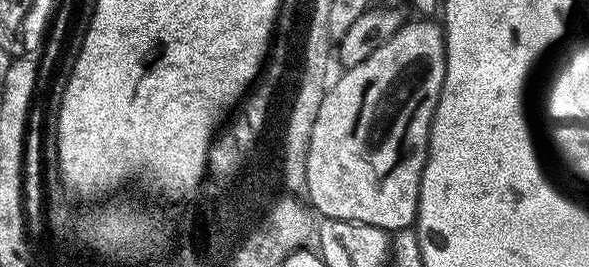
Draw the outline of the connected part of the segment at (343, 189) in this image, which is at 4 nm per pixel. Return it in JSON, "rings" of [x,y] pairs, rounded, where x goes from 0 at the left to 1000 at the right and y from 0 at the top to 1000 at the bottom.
{"rings":[[[739,75],[711,79],[718,82],[693,79],[659,157],[647,165],[647,180],[640,180],[633,195],[633,210],[613,225],[613,240],[584,258],[582,281],[570,300],[569,326],[562,322],[553,341],[543,419],[538,423],[537,464],[531,472],[530,521],[525,524],[521,704],[518,715],[520,738],[528,738],[530,760],[526,757],[526,768],[535,787],[542,783],[542,801],[550,816],[637,843],[655,869],[689,861],[703,835],[705,798],[711,787],[711,674],[718,652],[718,592],[711,584],[720,581],[725,566],[725,513],[732,502],[732,438],[739,431],[739,397],[745,386],[745,348],[759,266],[759,161],[754,101]]]}

